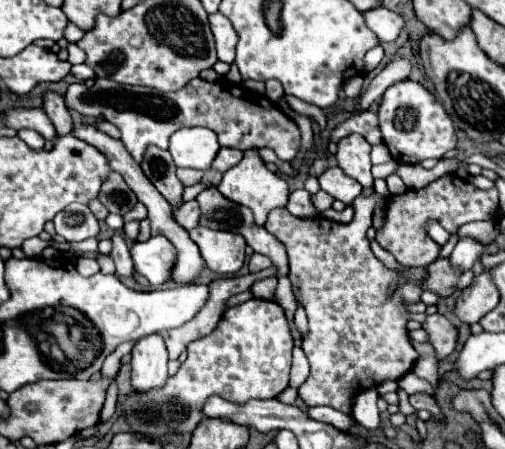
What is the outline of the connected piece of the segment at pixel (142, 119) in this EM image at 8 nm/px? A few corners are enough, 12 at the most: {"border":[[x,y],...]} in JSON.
{"border":[[197,77],[167,93],[71,83],[67,109],[121,131],[137,163],[149,143],[195,125],[221,147],[271,147],[301,131],[267,97]]}

